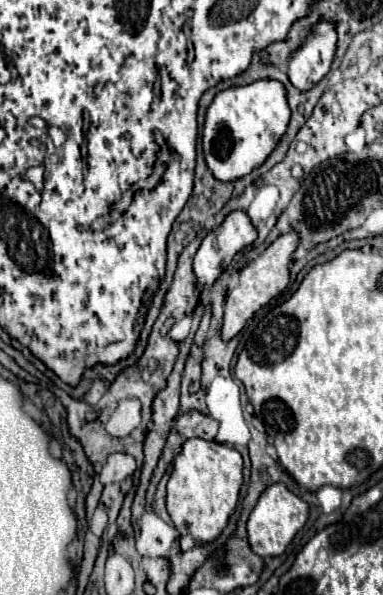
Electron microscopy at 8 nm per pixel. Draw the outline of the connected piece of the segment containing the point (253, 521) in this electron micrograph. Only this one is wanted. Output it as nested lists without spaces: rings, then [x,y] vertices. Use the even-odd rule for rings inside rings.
[[[283,483],[269,485],[259,495],[259,501],[247,519],[247,537],[249,537],[251,551],[257,553],[259,557],[281,555],[285,547],[291,543],[291,539],[295,537],[295,533],[305,525],[307,517],[309,517],[309,505],[303,499],[299,499]]]

